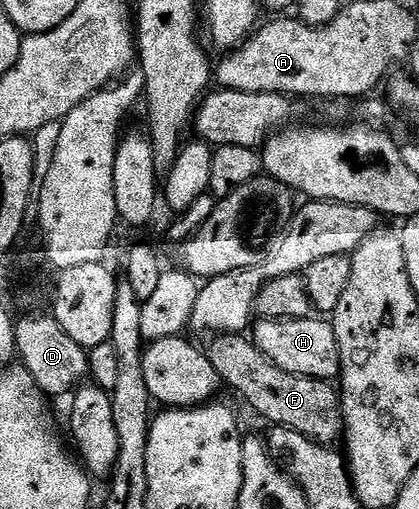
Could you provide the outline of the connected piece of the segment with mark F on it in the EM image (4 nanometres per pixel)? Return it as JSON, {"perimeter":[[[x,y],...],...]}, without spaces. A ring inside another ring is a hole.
{"perimeter":[[[218,334],[206,346],[210,364],[218,372],[221,383],[248,401],[248,406],[272,426],[285,426],[302,432],[323,446],[335,447],[344,437],[344,410],[340,406],[340,391],[331,381],[310,376],[298,376],[278,368],[256,346],[251,337],[239,334]]]}

